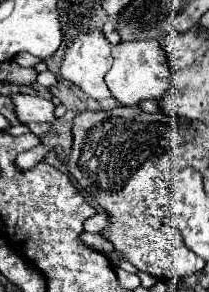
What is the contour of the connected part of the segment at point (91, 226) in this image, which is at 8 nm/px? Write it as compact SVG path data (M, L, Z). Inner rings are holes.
M101 211L101 213L97 213L97 219L87 219L85 221L85 231L89 231L89 233L99 233L101 235L101 231L105 231L107 229L107 225L109 225L109 219L107 219L109 215L105 213L105 211Z

